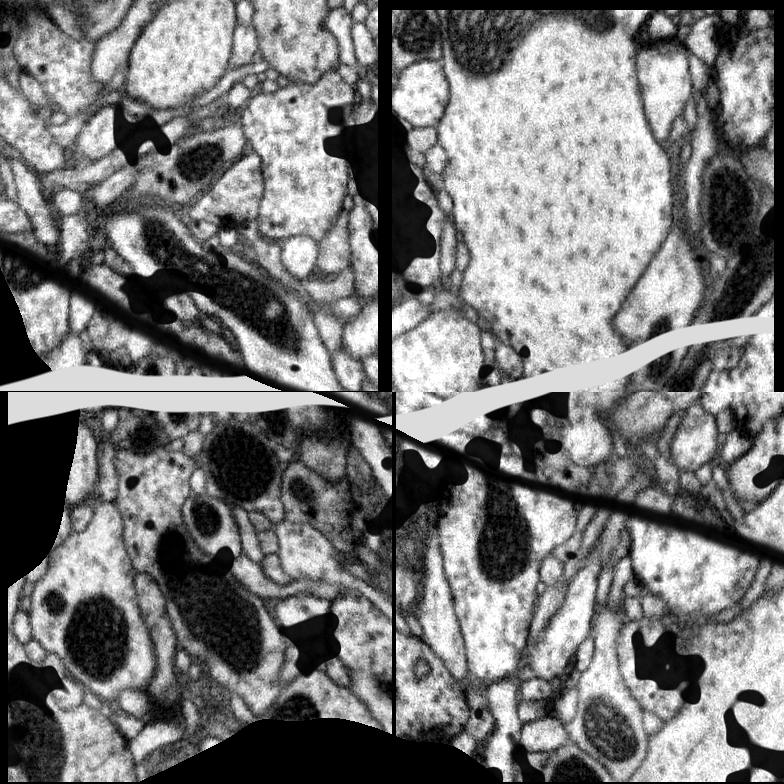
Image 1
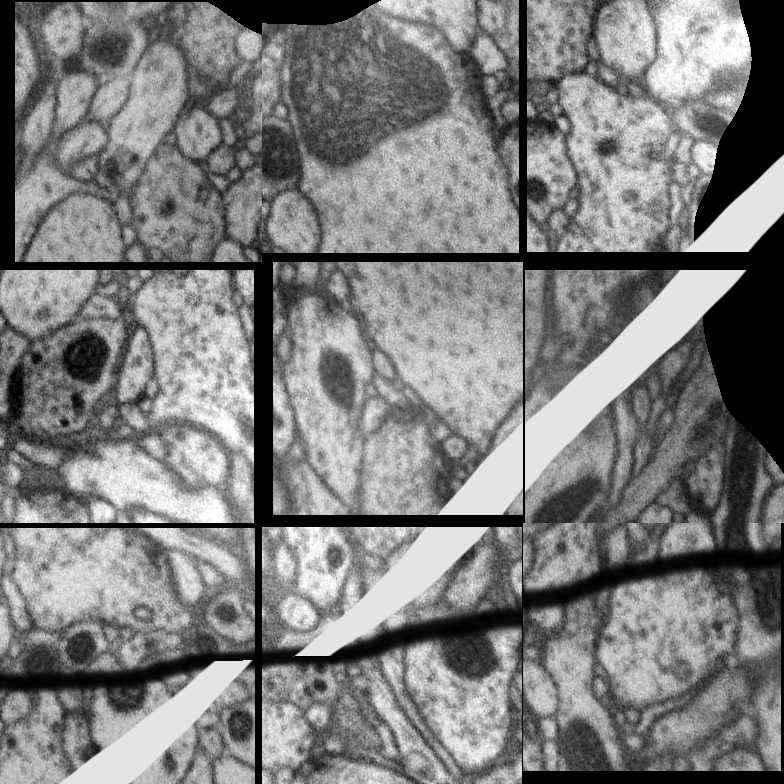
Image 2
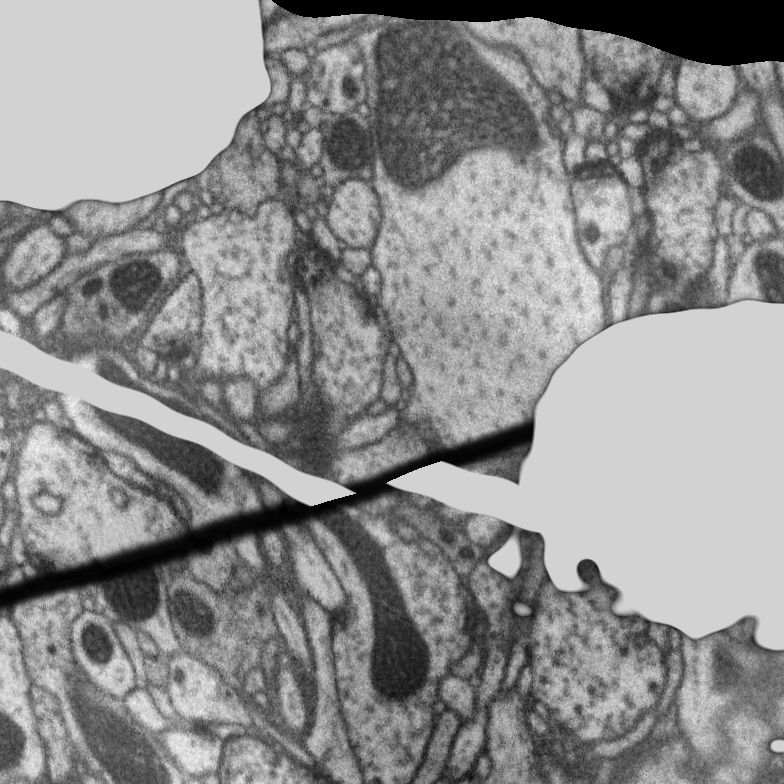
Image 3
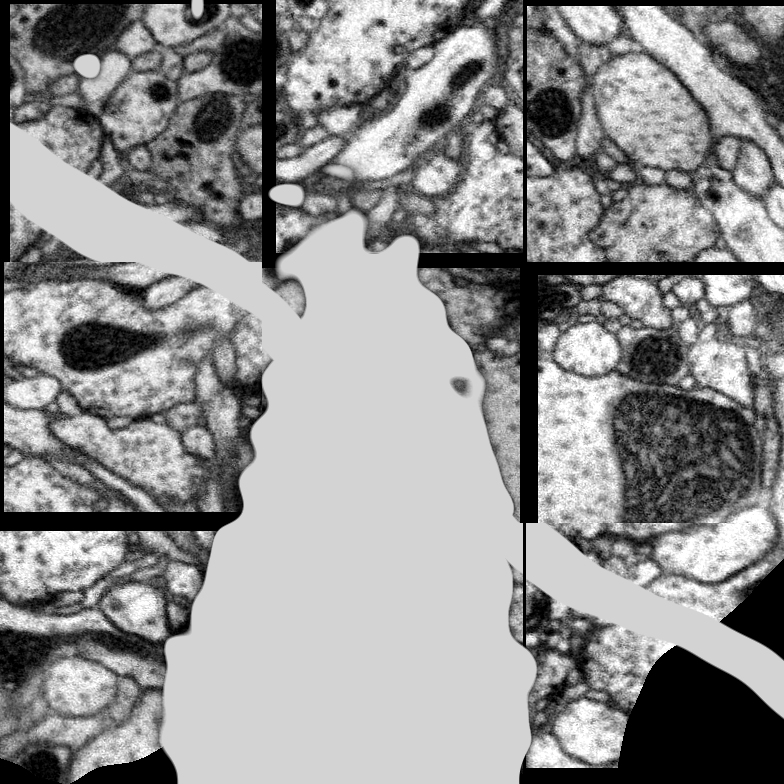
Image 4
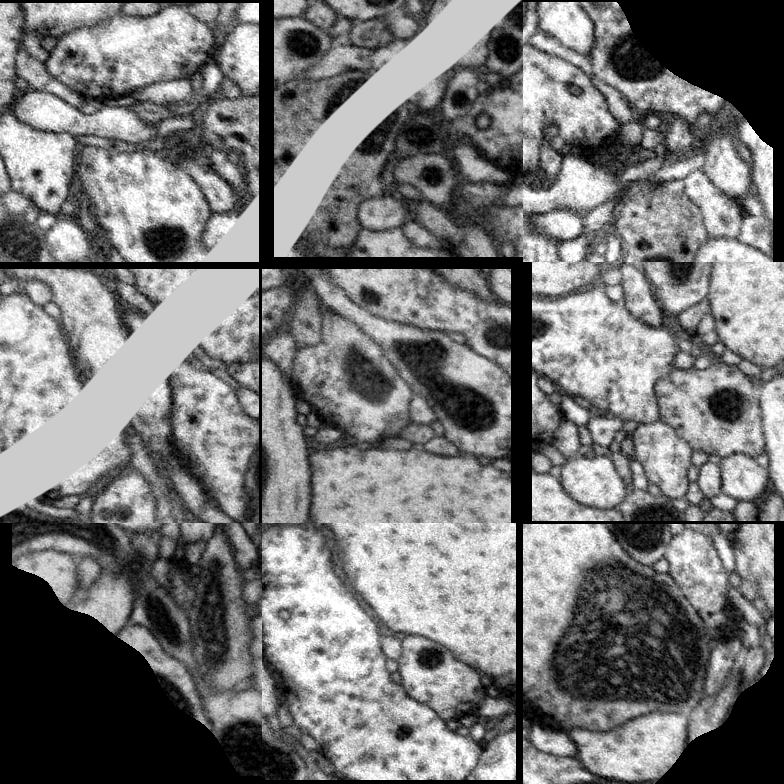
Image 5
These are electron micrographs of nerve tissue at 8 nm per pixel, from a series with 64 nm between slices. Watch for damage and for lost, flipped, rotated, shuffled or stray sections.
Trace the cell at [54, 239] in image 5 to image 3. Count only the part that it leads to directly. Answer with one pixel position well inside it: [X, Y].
[460, 695]

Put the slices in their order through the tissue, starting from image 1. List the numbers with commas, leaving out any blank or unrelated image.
1, 3, 4, 2, 5

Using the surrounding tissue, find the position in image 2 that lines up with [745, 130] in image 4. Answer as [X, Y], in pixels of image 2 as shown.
[54, 159]

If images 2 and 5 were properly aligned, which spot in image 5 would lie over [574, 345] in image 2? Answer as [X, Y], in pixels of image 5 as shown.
[309, 587]

